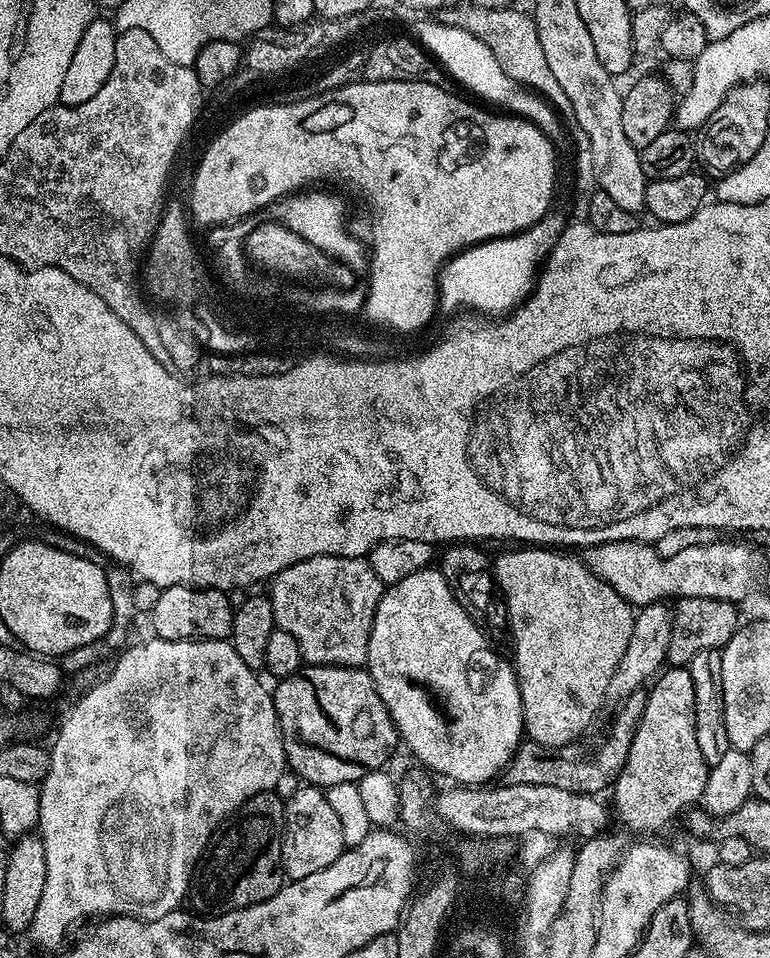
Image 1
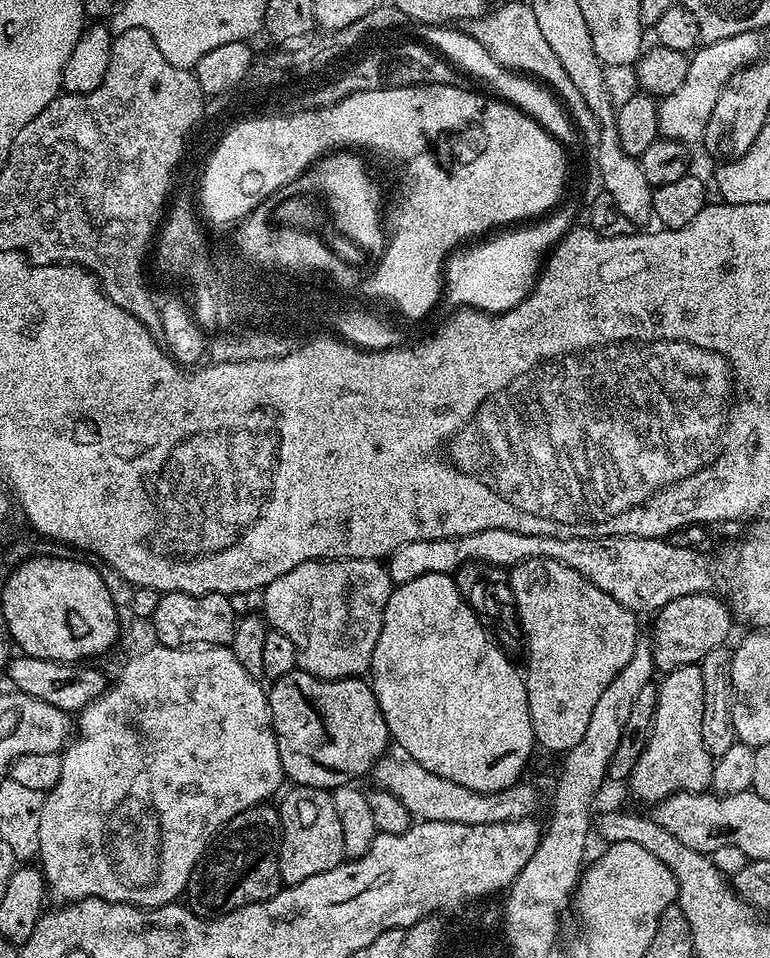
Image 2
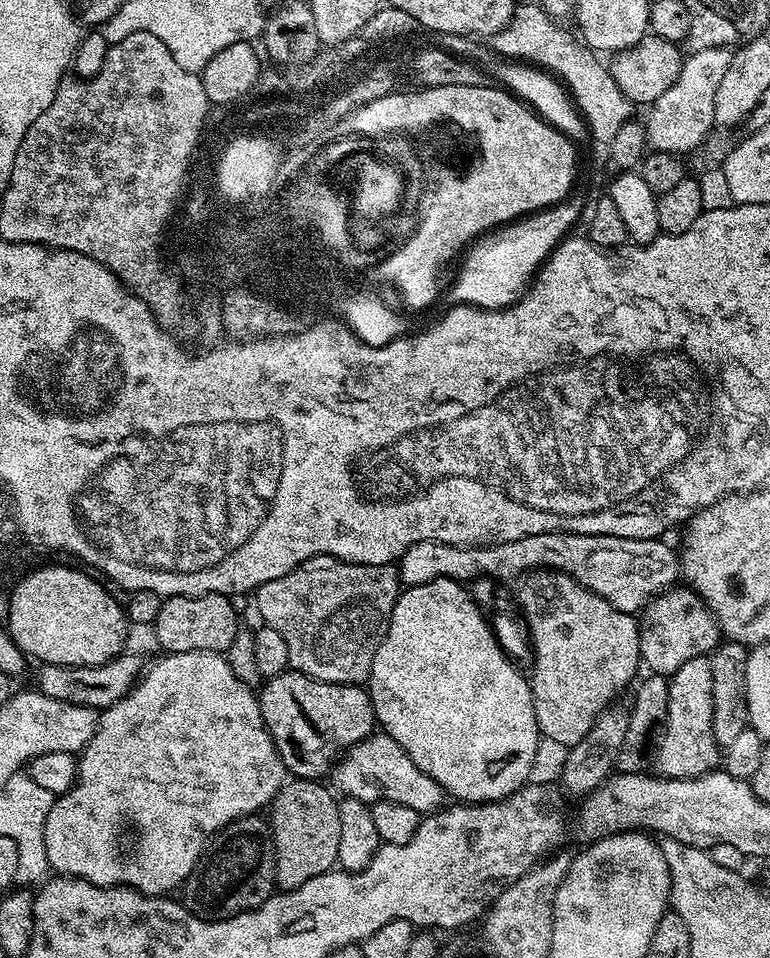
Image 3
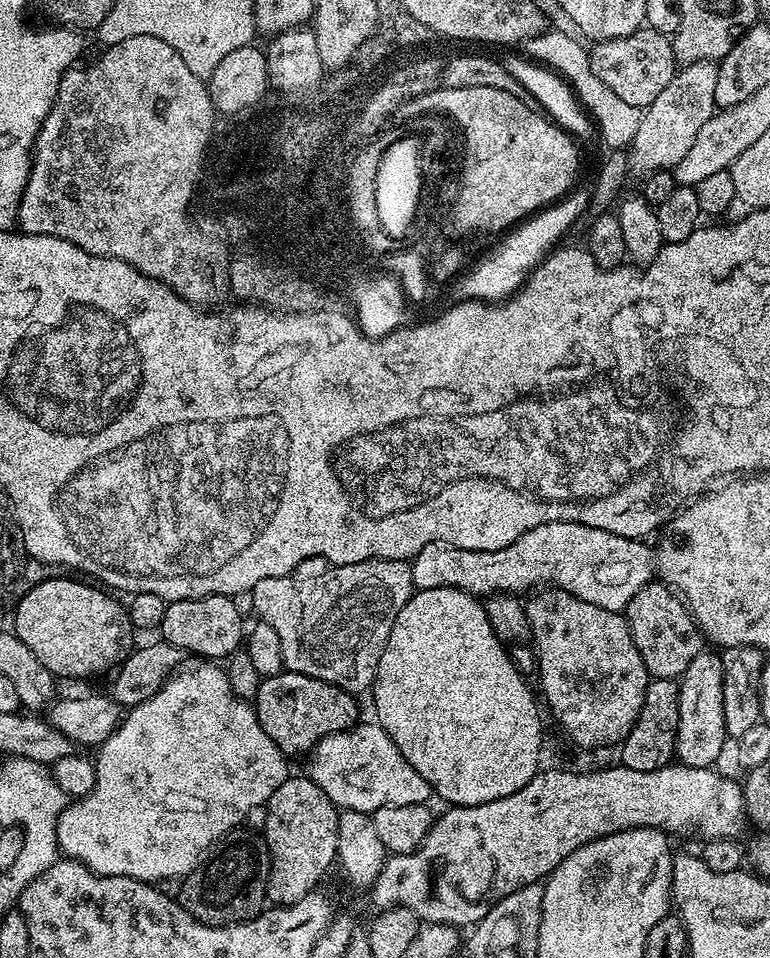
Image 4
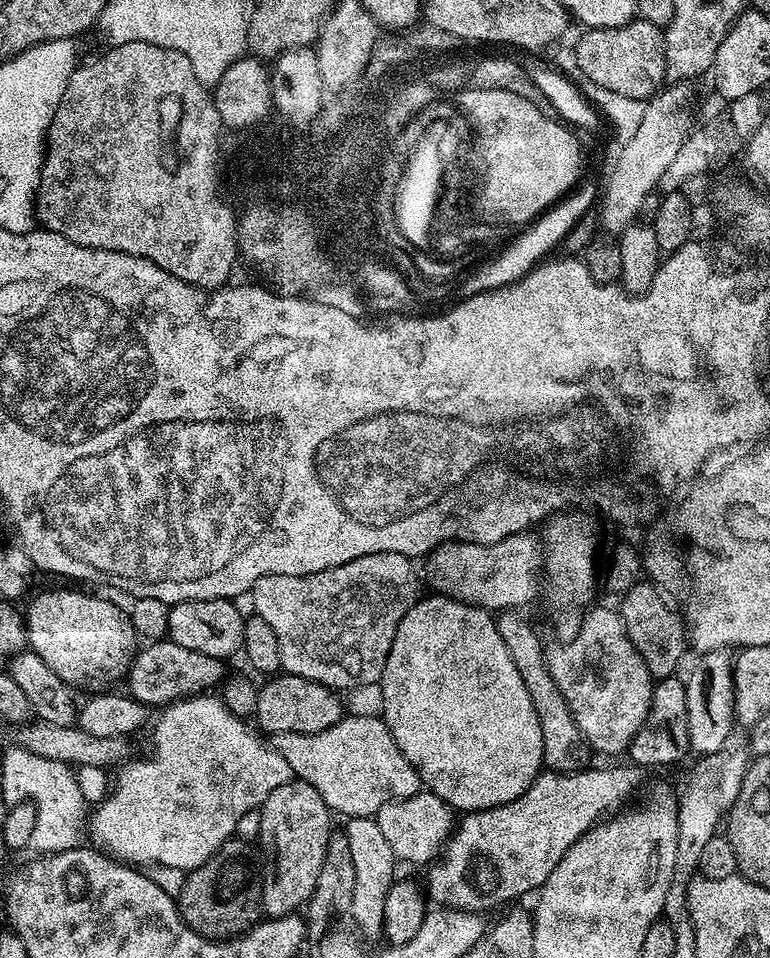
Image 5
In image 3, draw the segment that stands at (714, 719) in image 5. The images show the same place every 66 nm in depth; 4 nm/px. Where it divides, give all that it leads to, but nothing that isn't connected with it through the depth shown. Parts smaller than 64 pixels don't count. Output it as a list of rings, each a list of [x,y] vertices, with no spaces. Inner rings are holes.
[[[695,656],[690,662],[678,666],[678,670],[668,682],[668,705],[662,731],[658,736],[658,743],[654,748],[654,768],[659,775],[669,780],[692,780],[713,771],[721,763],[722,749],[714,738],[714,682],[710,679],[710,662],[708,656]]]

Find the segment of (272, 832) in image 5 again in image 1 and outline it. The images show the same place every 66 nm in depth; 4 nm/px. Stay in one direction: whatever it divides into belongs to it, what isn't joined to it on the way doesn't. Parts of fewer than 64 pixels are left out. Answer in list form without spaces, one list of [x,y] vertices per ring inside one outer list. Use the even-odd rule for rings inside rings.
[[[300,786],[292,797],[289,795],[285,799],[282,862],[288,880],[301,880],[310,874],[318,874],[318,870],[326,870],[326,866],[330,866],[330,862],[337,860],[345,851],[342,825],[338,823],[338,814],[334,814],[325,789]]]

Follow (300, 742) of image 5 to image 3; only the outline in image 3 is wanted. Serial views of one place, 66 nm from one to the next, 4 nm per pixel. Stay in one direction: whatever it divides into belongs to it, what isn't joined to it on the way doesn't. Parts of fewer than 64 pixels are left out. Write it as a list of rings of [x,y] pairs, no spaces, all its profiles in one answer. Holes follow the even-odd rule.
[[[383,734],[368,736],[343,753],[330,773],[331,780],[331,787],[341,797],[358,798],[369,806],[385,800],[398,802],[398,806],[410,806],[410,810],[421,814],[431,814],[446,800],[446,793],[438,786],[438,782],[434,782],[430,774],[422,774],[422,770],[410,762],[406,750],[402,750],[394,738]]]

